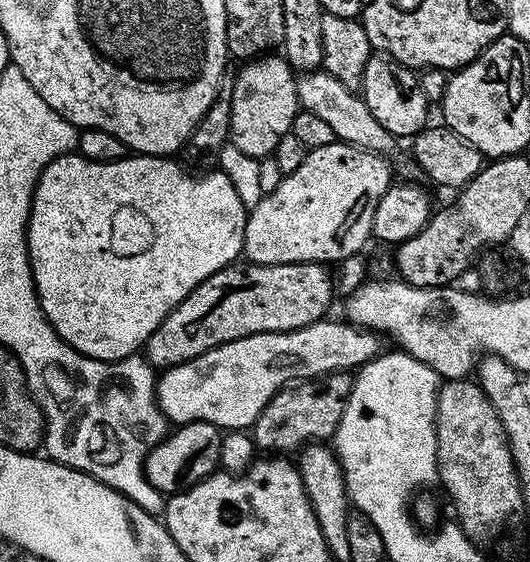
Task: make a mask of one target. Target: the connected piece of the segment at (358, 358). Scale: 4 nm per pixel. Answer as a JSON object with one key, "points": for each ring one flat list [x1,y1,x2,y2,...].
{"points":[[326,317,319,323,312,323,294,331,255,333,251,337,227,341,191,361,164,368,157,381,159,409,173,425,207,421,222,429,249,429,256,423,259,413,263,413,265,406,277,396,278,391,292,384,298,377,316,377,327,375,331,371,352,372,382,354,383,339,378,332,354,327,348,321,332,323,331,319]]}

